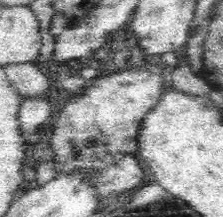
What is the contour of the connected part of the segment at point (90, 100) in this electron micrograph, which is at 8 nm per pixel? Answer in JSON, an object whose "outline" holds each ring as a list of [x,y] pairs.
{"outline":[[[146,58],[141,69],[132,69],[123,65],[117,69],[119,73],[111,73],[107,77],[97,77],[90,81],[83,94],[66,97],[66,101],[55,110],[53,116],[54,134],[51,143],[56,157],[65,164],[62,173],[69,173],[73,167],[94,167],[102,174],[98,185],[100,196],[121,195],[123,191],[135,189],[144,179],[144,171],[137,165],[135,156],[138,151],[138,134],[143,118],[159,103],[168,85],[163,77],[163,63],[158,58]]]}

